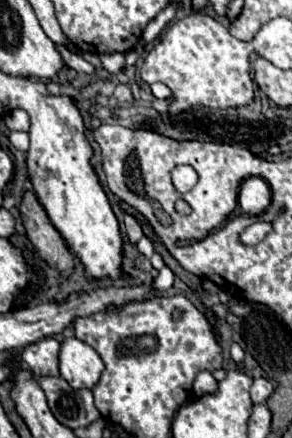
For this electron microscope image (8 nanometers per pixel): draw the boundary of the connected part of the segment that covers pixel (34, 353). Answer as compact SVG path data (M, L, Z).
M39 340L21 352L21 360L35 376L59 376L59 342Z

